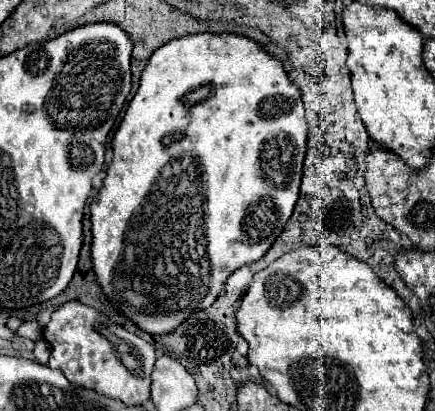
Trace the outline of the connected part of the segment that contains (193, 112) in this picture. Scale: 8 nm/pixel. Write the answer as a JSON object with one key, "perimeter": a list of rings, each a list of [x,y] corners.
{"perimeter":[[[197,33],[173,39],[153,53],[147,67],[141,73],[141,85],[127,107],[127,113],[111,141],[111,147],[113,147],[113,161],[107,167],[107,177],[103,179],[103,187],[99,189],[95,201],[89,205],[91,235],[93,235],[91,241],[93,273],[103,293],[107,295],[109,303],[113,303],[115,293],[115,309],[121,311],[121,315],[131,319],[141,331],[149,335],[163,335],[171,333],[171,329],[177,329],[179,323],[183,323],[191,313],[195,313],[195,309],[211,307],[215,303],[215,297],[219,297],[227,277],[239,267],[259,261],[265,255],[265,251],[273,245],[273,241],[279,237],[299,197],[301,167],[307,151],[307,121],[299,89],[289,81],[281,63],[269,57],[255,41],[227,33],[223,35]]]}

